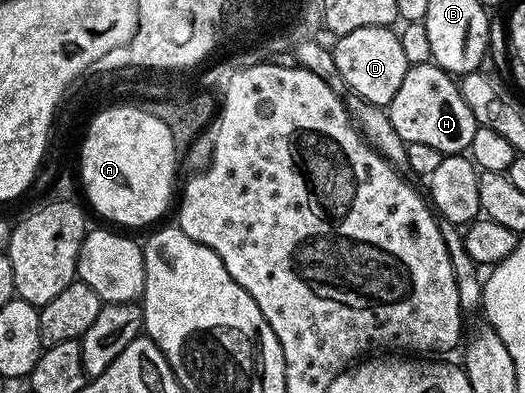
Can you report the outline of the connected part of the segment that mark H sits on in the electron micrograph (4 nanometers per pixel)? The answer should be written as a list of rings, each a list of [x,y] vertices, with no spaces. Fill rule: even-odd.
[[[433,61],[430,63],[412,63],[405,73],[405,81],[401,81],[401,89],[397,89],[393,101],[385,112],[397,136],[406,144],[418,141],[420,145],[429,145],[445,155],[461,155],[470,148],[473,141],[473,133],[476,129],[476,121],[469,105],[465,105],[465,97],[459,92],[459,83],[448,71],[443,71]]]

